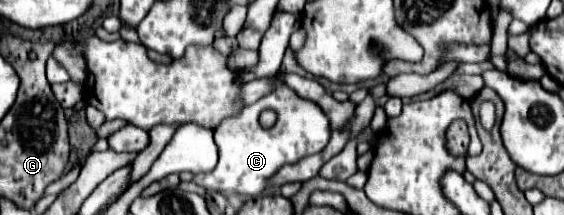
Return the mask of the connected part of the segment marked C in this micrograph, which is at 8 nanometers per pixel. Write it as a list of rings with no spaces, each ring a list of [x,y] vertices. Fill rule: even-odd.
[[[277,85],[277,89],[253,105],[247,105],[239,117],[223,121],[215,129],[215,143],[219,147],[219,163],[209,173],[197,173],[193,181],[205,189],[213,191],[235,191],[245,197],[261,197],[269,187],[269,179],[283,167],[301,161],[313,153],[325,149],[331,139],[331,125],[327,115],[315,105],[299,97],[287,85]],[[271,109],[277,113],[277,121],[273,127],[265,129],[259,123],[259,115]]]

